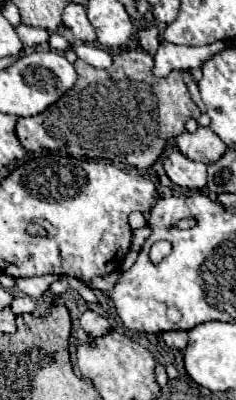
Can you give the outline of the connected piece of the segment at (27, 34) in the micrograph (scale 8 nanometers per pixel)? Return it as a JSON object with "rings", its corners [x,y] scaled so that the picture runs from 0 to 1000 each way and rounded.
{"rings":[[[89,60],[72,70],[72,80],[81,80],[81,95],[97,100],[106,115],[157,115],[157,110],[199,110],[208,105],[208,80],[174,75],[174,70],[131,70],[131,65]]]}

